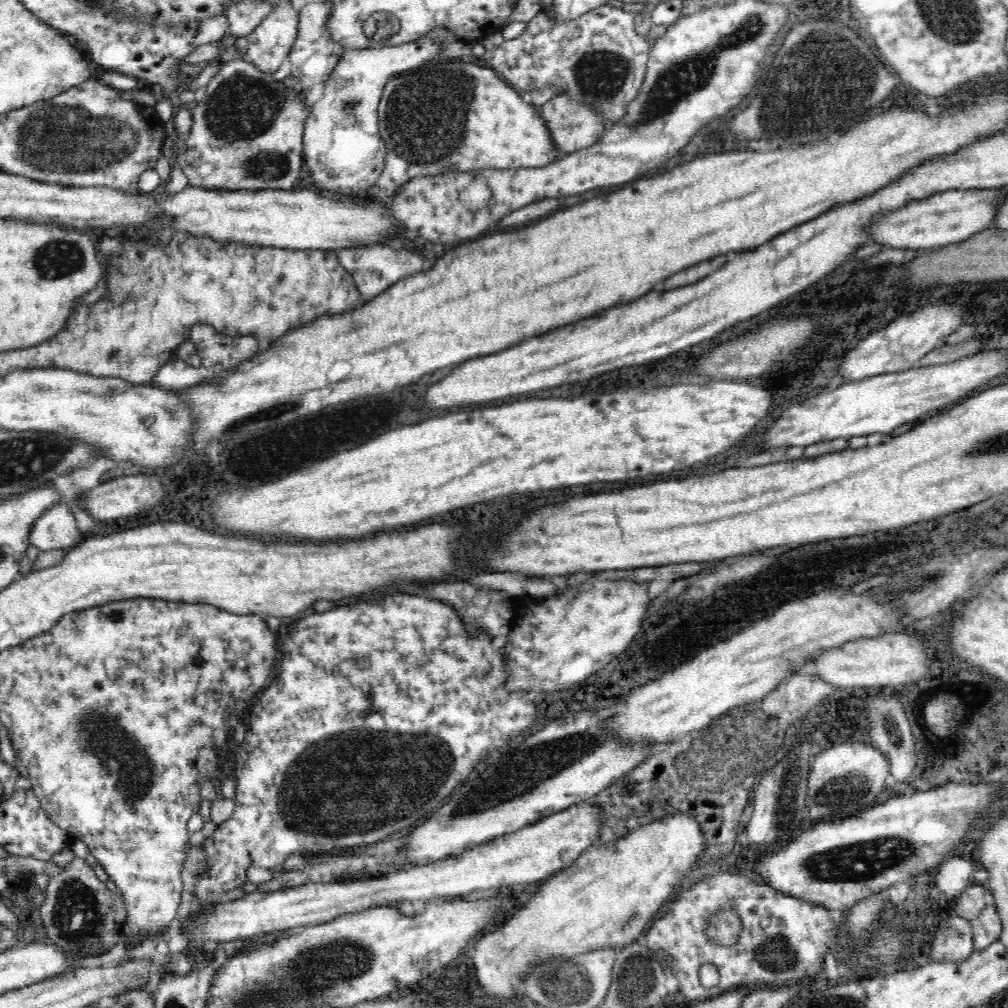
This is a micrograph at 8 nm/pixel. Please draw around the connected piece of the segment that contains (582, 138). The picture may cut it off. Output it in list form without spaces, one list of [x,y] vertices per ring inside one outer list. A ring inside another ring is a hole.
[[[567,94],[554,96],[542,107],[543,119],[561,156],[596,144],[607,130],[602,117]]]

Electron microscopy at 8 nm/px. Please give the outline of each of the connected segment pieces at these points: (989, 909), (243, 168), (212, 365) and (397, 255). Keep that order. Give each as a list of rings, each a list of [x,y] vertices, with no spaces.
[[[986,905],[969,923],[974,936],[974,952],[983,952],[994,942],[1001,941],[1003,924],[996,905]]]
[[[244,56],[237,59],[225,62],[220,67],[220,70],[215,74],[207,85],[207,91],[200,102],[195,102],[191,105],[193,123],[191,130],[186,138],[176,145],[175,152],[176,164],[178,168],[184,172],[188,178],[188,185],[192,187],[202,187],[204,189],[213,191],[259,191],[260,189],[282,189],[285,191],[292,190],[292,186],[296,184],[302,166],[304,166],[303,153],[303,132],[307,116],[310,115],[311,107],[305,107],[305,96],[294,94],[290,82],[284,84],[278,82],[274,74],[267,74],[267,72],[260,72],[250,61],[246,60]]]
[[[204,323],[194,324],[190,340],[195,344],[201,365],[208,369],[208,376],[214,376],[218,381],[230,369],[260,351],[258,337],[252,333],[229,337]]]
[[[381,243],[367,245],[337,250],[339,263],[353,275],[359,294],[358,306],[369,303],[375,296],[390,288],[394,282],[398,282],[400,278],[422,272],[424,268],[424,260],[418,254],[408,252],[406,249],[396,250],[396,248]]]

